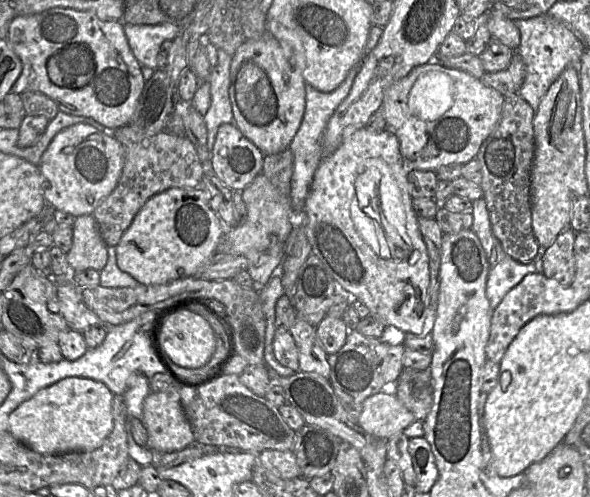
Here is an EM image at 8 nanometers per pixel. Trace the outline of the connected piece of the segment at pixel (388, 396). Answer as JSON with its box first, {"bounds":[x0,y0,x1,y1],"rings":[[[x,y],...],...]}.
{"bounds":[357,389,415,439],"rings":[[[392,389],[368,397],[357,425],[373,438],[389,439],[415,421],[415,417],[392,393]]]}

